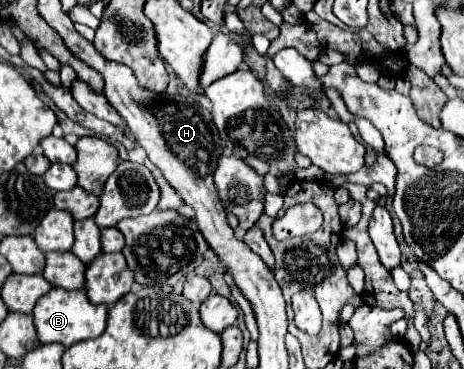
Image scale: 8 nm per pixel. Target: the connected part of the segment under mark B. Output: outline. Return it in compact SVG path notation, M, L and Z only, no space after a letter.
M52 288L34 306L34 326L38 332L40 344L58 342L68 348L76 342L100 336L106 328L106 314L108 314L108 306L90 304L84 290L70 290L68 292L64 288Z

